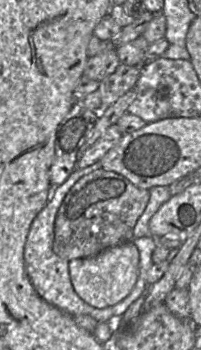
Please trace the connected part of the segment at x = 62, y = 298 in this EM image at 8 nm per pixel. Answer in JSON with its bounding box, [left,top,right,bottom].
[24,161,157,323]

